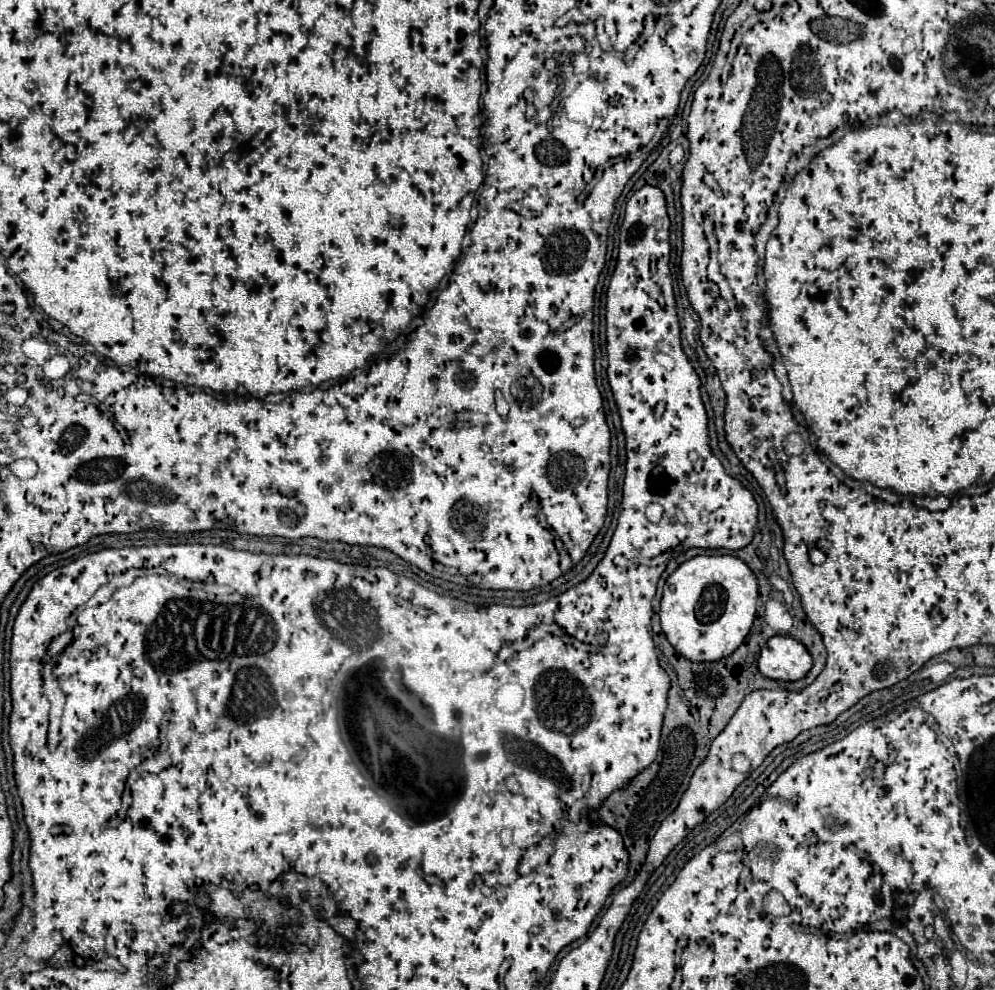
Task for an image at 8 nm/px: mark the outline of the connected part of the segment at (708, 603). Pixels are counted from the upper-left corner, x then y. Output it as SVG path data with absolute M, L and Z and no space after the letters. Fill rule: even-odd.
M696 555L684 561L664 583L660 621L672 647L694 661L718 661L734 653L756 617L758 581L734 555Z

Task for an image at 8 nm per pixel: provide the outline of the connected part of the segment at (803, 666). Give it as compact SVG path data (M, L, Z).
M774 635L762 647L758 669L770 679L796 681L802 679L812 667L808 649L790 635Z

